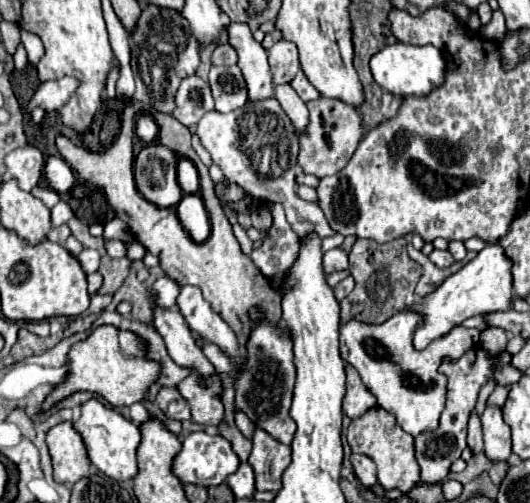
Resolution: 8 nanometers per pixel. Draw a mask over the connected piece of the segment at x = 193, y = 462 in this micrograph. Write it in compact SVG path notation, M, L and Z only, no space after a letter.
M192 432L184 438L182 450L172 460L172 472L182 484L196 484L196 486L218 486L238 470L238 456L234 454L230 442L220 434L208 434L208 432Z

